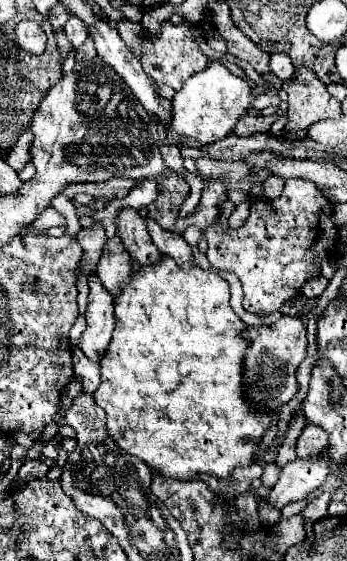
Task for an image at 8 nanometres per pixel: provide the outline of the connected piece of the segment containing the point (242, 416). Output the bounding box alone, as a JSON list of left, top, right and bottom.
[95,255,279,479]

